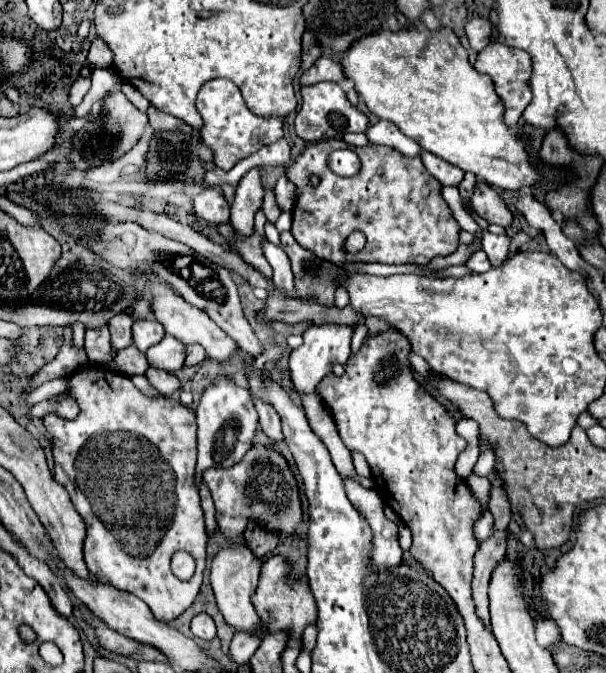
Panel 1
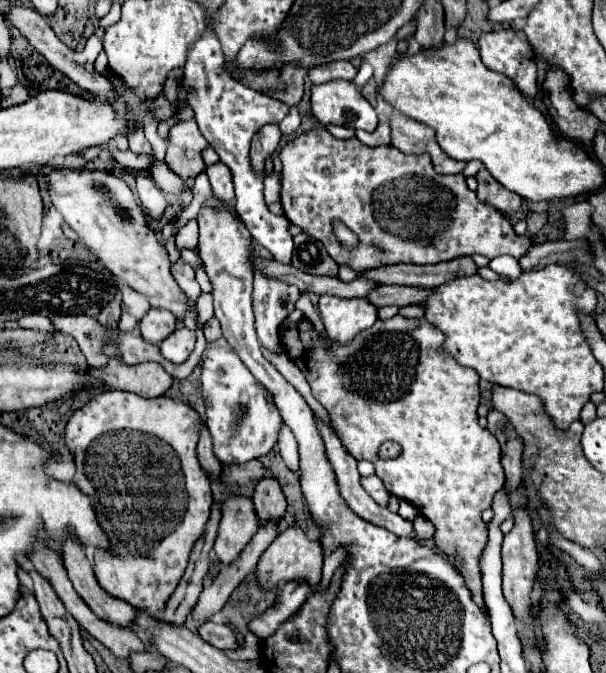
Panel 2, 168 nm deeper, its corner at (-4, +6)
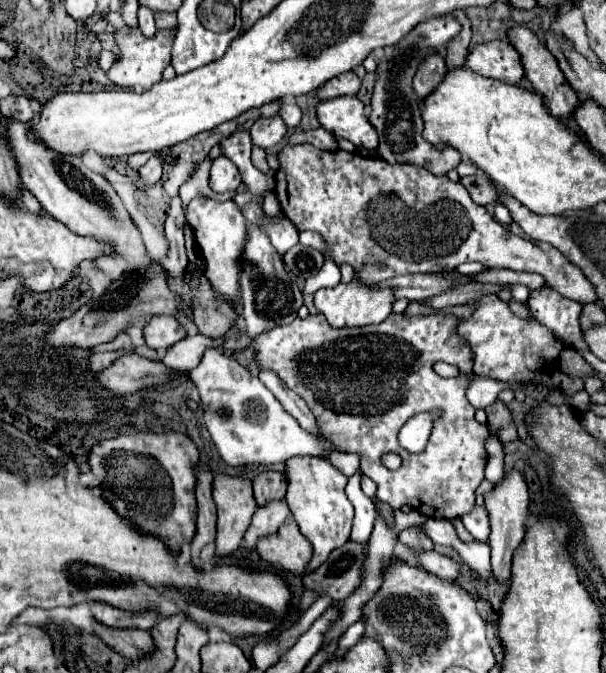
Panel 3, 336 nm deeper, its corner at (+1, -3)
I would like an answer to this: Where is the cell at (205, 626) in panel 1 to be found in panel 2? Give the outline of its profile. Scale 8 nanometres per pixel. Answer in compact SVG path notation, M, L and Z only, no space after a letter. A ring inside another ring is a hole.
M206 621L200 625L198 635L210 643L212 647L220 649L220 651L228 651L228 649L238 649L238 639L232 631L230 625L224 623L214 623L214 621Z

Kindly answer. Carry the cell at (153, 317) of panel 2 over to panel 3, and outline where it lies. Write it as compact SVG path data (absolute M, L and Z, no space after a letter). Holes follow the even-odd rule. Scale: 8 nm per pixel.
M153 316L143 328L145 344L153 350L167 350L185 338L185 328L173 316Z

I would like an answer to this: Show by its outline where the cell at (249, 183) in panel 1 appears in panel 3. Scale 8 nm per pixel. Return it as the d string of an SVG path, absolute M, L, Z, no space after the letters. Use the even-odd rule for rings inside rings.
M279 116L275 118L259 118L253 126L251 126L251 140L255 146L267 150L277 146L283 136L285 136L287 128L283 124L283 120Z

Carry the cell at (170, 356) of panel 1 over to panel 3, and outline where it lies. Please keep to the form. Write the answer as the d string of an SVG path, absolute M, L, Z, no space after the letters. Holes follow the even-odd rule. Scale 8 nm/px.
M203 334L179 340L177 344L173 344L173 348L167 348L167 354L163 356L163 364L167 368L173 368L173 370L189 372L191 368L195 368L201 362L201 356L203 356L205 348L219 346L221 342L223 342L221 338L211 340L211 338L203 336Z

